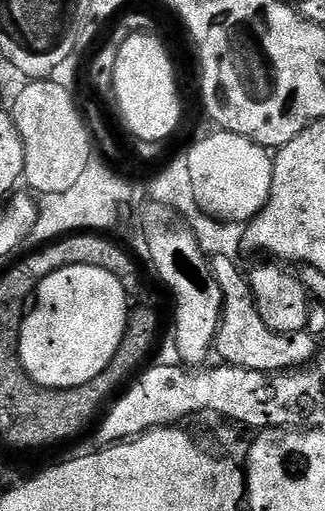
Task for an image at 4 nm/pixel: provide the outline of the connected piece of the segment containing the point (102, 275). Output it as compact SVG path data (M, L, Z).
M69 265L65 269L57 269L57 273L41 281L19 334L19 356L27 376L38 387L49 387L52 391L64 391L93 381L110 365L117 349L123 344L131 309L125 289L113 273L93 265Z

